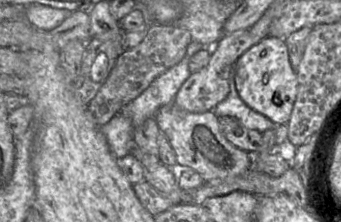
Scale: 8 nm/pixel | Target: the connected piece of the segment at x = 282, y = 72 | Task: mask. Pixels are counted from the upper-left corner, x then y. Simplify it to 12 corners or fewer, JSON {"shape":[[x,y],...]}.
{"shape":[[267,36],[235,63],[247,106],[287,124],[298,79],[285,40]]}

